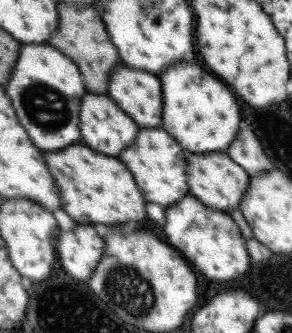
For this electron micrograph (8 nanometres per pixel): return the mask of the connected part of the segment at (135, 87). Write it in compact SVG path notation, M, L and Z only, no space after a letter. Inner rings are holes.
M122 63L120 71L114 69L114 81L109 95L130 117L136 117L140 127L162 128L164 125L163 82L148 71L136 71Z

